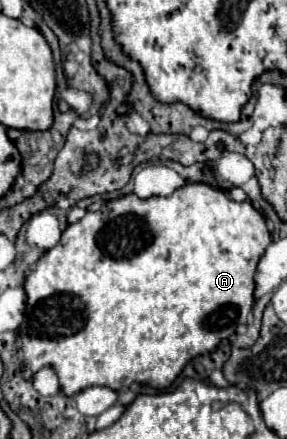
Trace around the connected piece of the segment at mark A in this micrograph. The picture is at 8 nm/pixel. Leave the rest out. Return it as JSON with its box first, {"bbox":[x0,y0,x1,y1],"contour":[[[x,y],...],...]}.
{"bbox":[21,183,271,397],"contour":[[[185,183],[173,195],[169,197],[149,197],[139,199],[137,195],[129,193],[121,199],[109,201],[97,211],[87,211],[87,215],[71,223],[63,235],[61,241],[49,249],[33,267],[33,271],[25,279],[25,291],[27,291],[27,309],[25,309],[25,325],[21,327],[21,339],[23,339],[23,361],[31,367],[31,371],[39,371],[43,365],[51,365],[57,375],[59,383],[65,395],[73,397],[75,393],[83,391],[85,387],[93,385],[105,385],[115,391],[121,387],[129,387],[131,383],[145,383],[157,389],[167,389],[173,385],[173,381],[183,371],[183,365],[191,361],[193,357],[213,351],[223,339],[229,339],[237,325],[247,325],[247,317],[253,309],[255,297],[255,271],[257,263],[265,251],[265,247],[271,243],[271,233],[267,229],[265,217],[261,211],[257,211],[249,201],[233,201],[227,191],[211,187],[207,183]]]}

